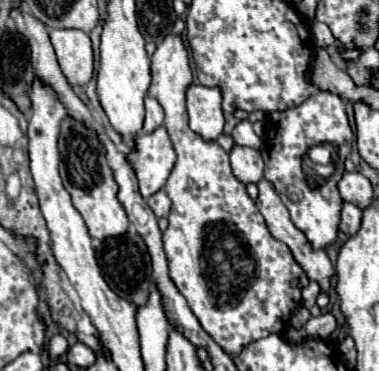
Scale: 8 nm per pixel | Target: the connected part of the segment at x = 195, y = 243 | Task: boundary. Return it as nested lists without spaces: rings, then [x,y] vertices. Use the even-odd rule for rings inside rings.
[[[177,35],[165,37],[151,55],[151,87],[149,95],[155,97],[165,111],[165,129],[177,153],[175,167],[165,183],[165,193],[171,199],[169,227],[163,231],[163,247],[169,265],[169,277],[177,291],[185,297],[189,309],[211,335],[211,339],[227,353],[239,355],[249,343],[263,339],[271,333],[281,333],[291,319],[291,313],[301,307],[301,289],[309,283],[305,271],[291,255],[291,249],[277,241],[261,217],[255,201],[249,197],[245,185],[231,173],[229,153],[217,141],[205,141],[191,131],[185,109],[185,89],[193,83],[189,55],[183,39]],[[293,281],[299,281],[293,285]]]

